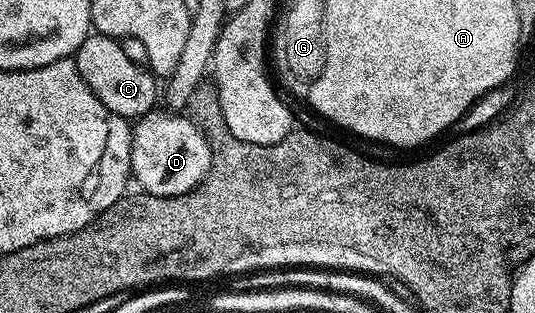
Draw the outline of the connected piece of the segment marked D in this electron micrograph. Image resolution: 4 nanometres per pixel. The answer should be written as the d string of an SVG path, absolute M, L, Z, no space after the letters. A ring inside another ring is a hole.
M160 112L147 113L132 125L131 176L150 195L173 197L189 193L212 169L212 148L191 116Z

